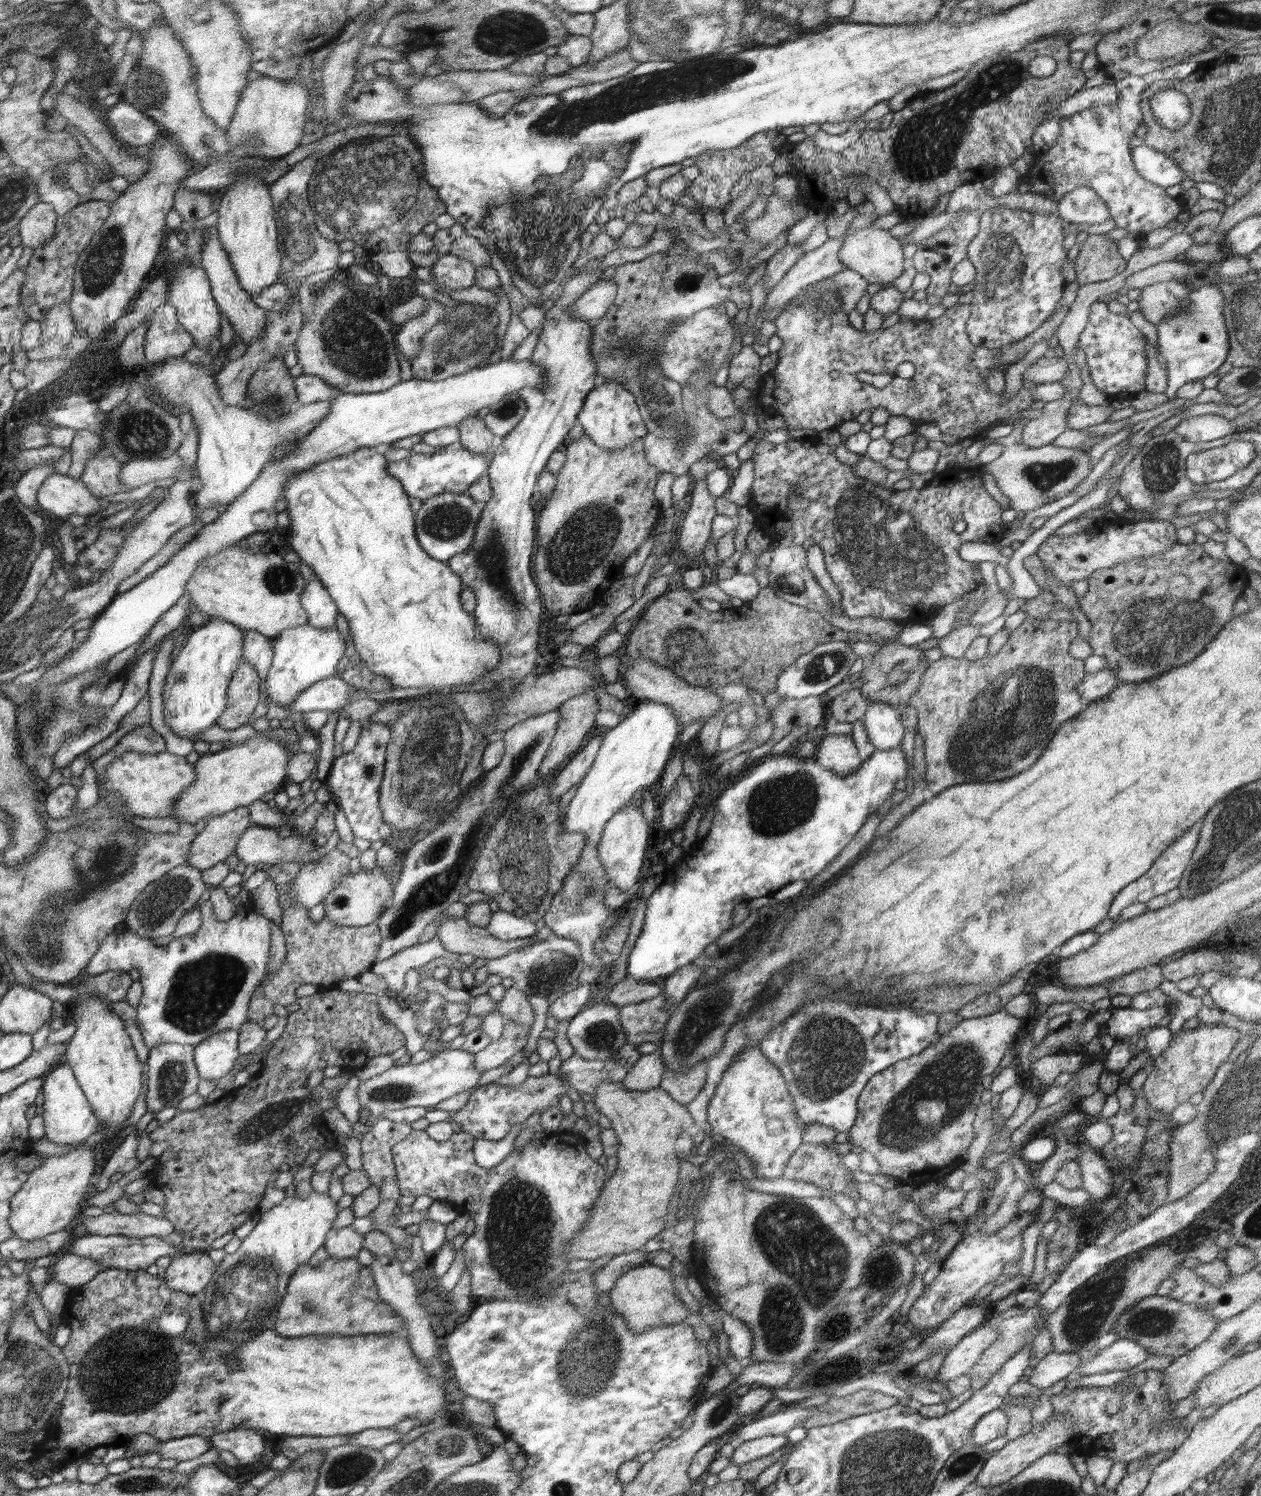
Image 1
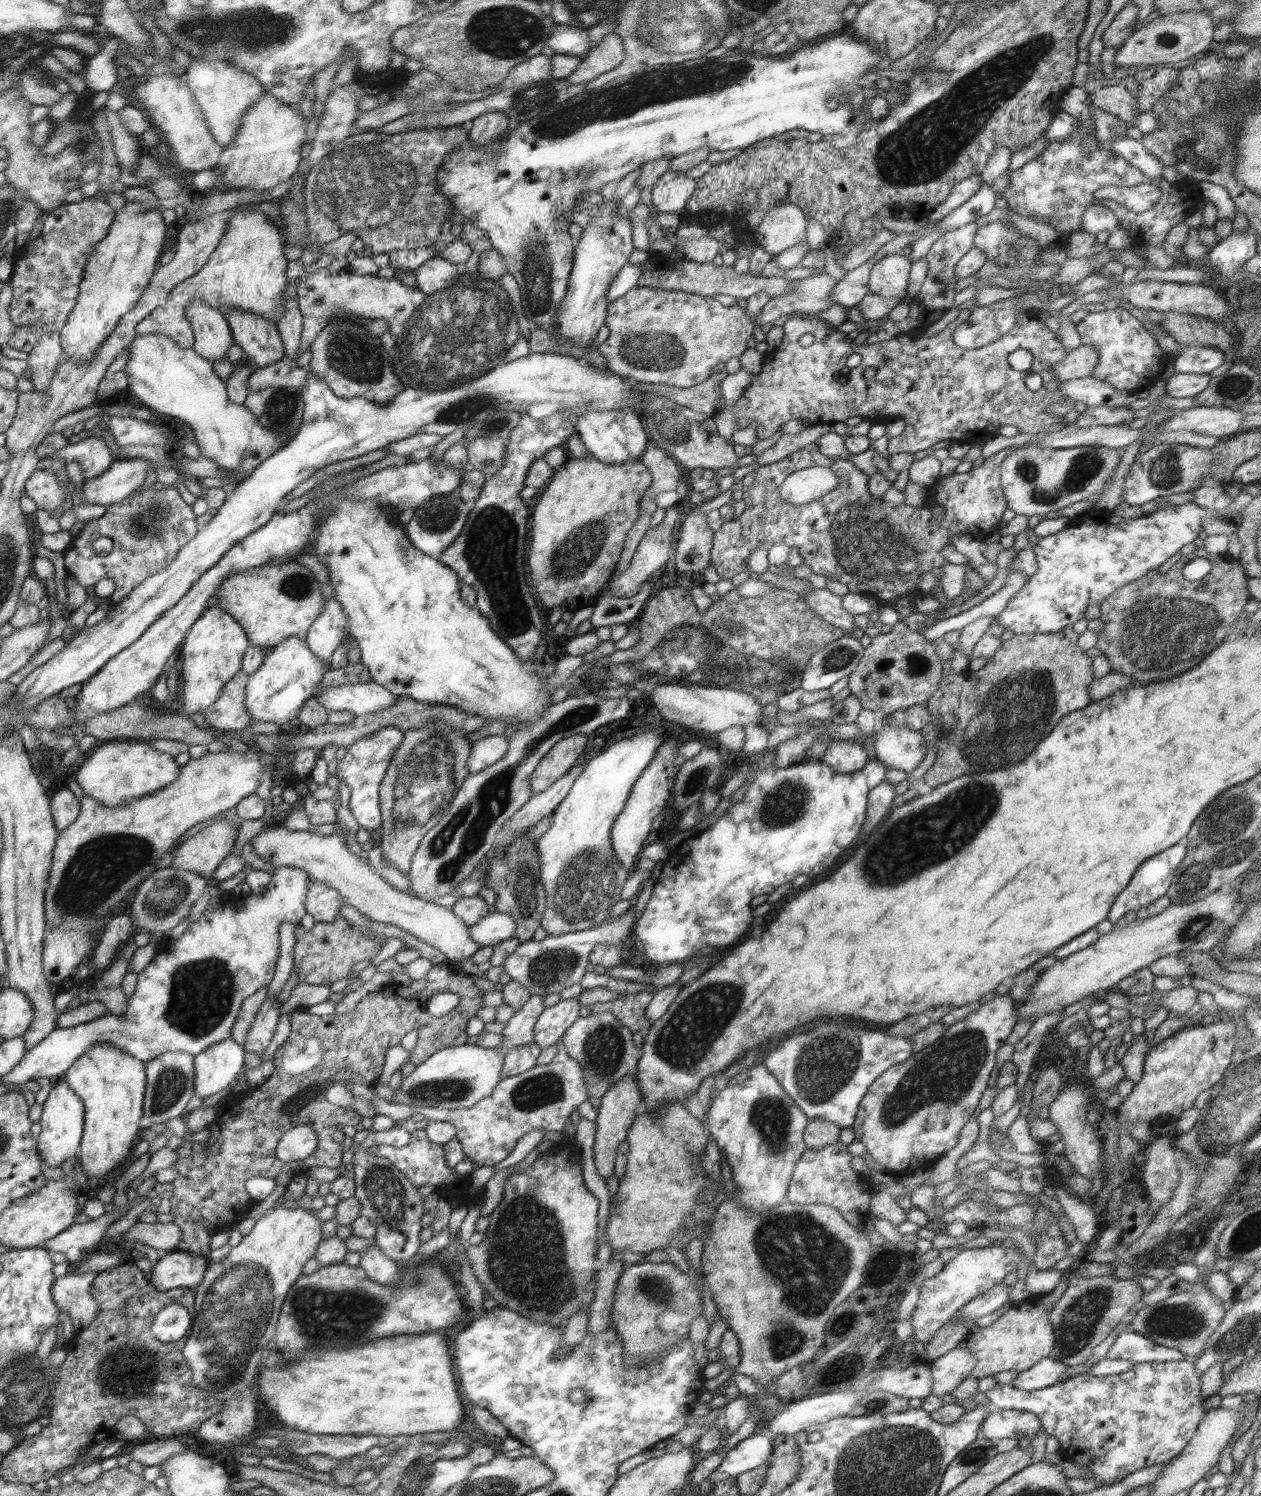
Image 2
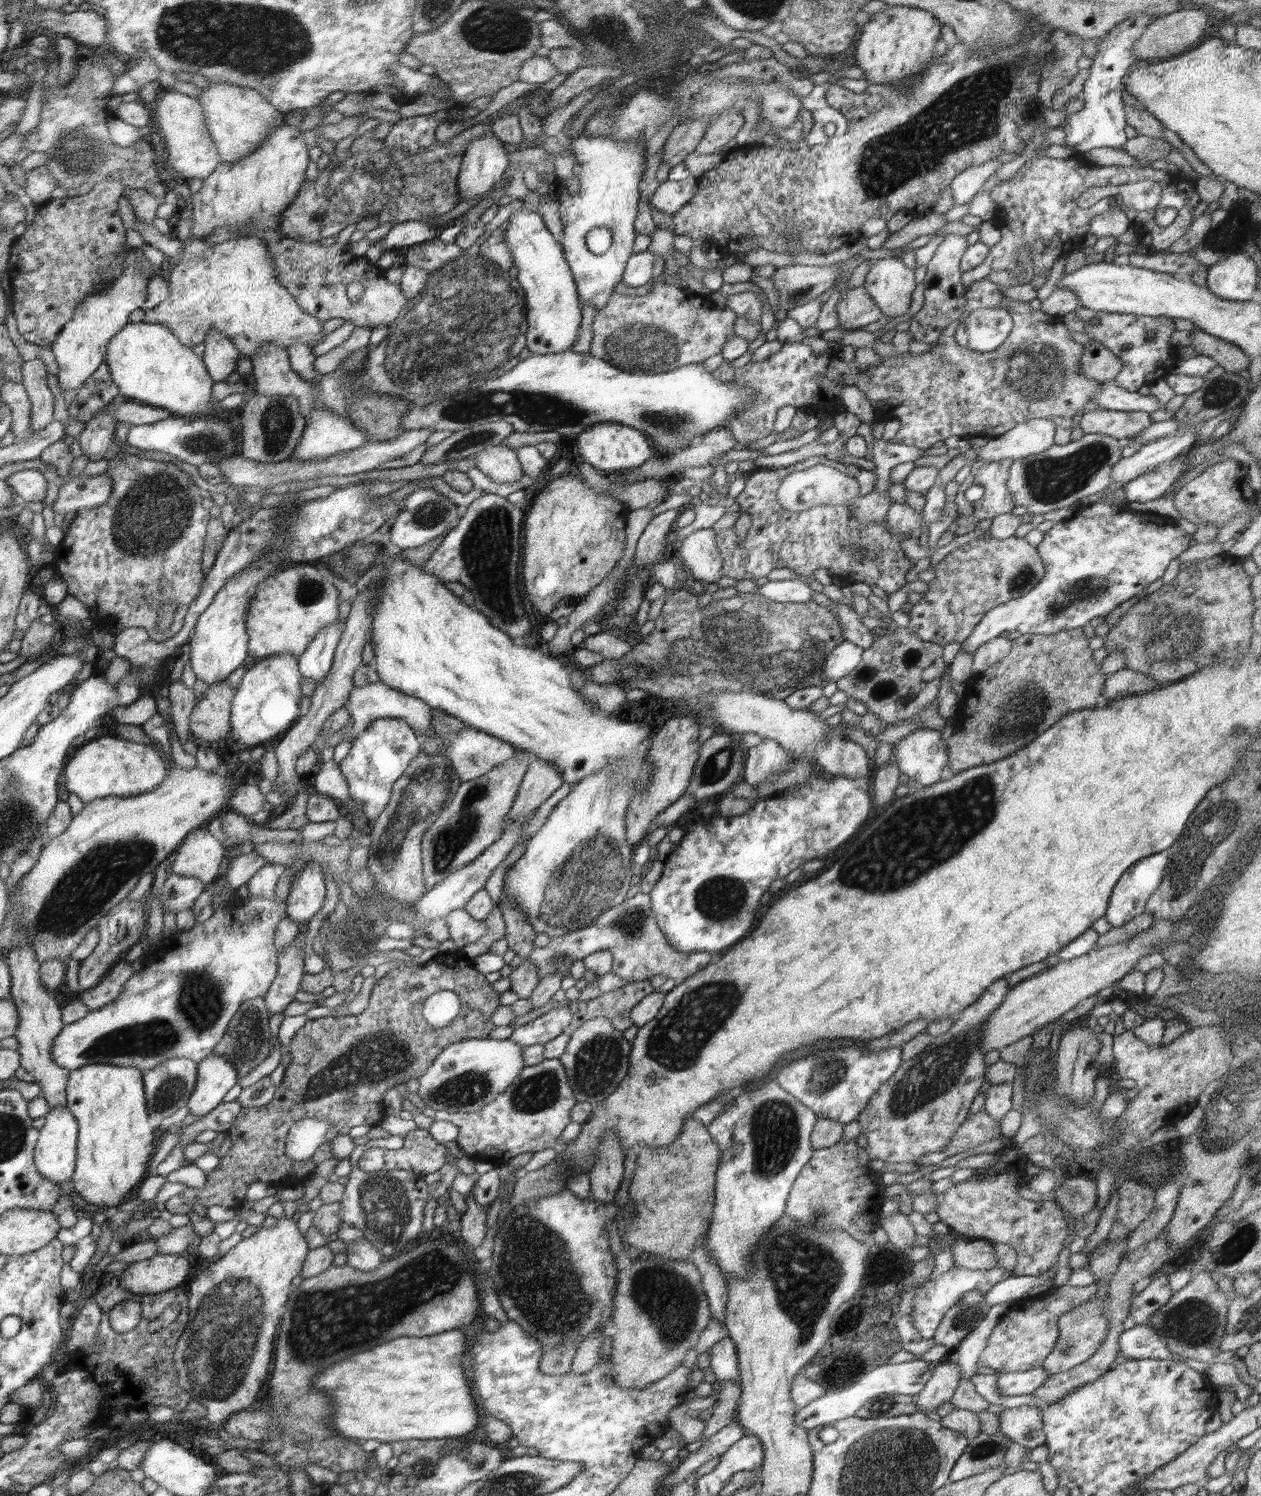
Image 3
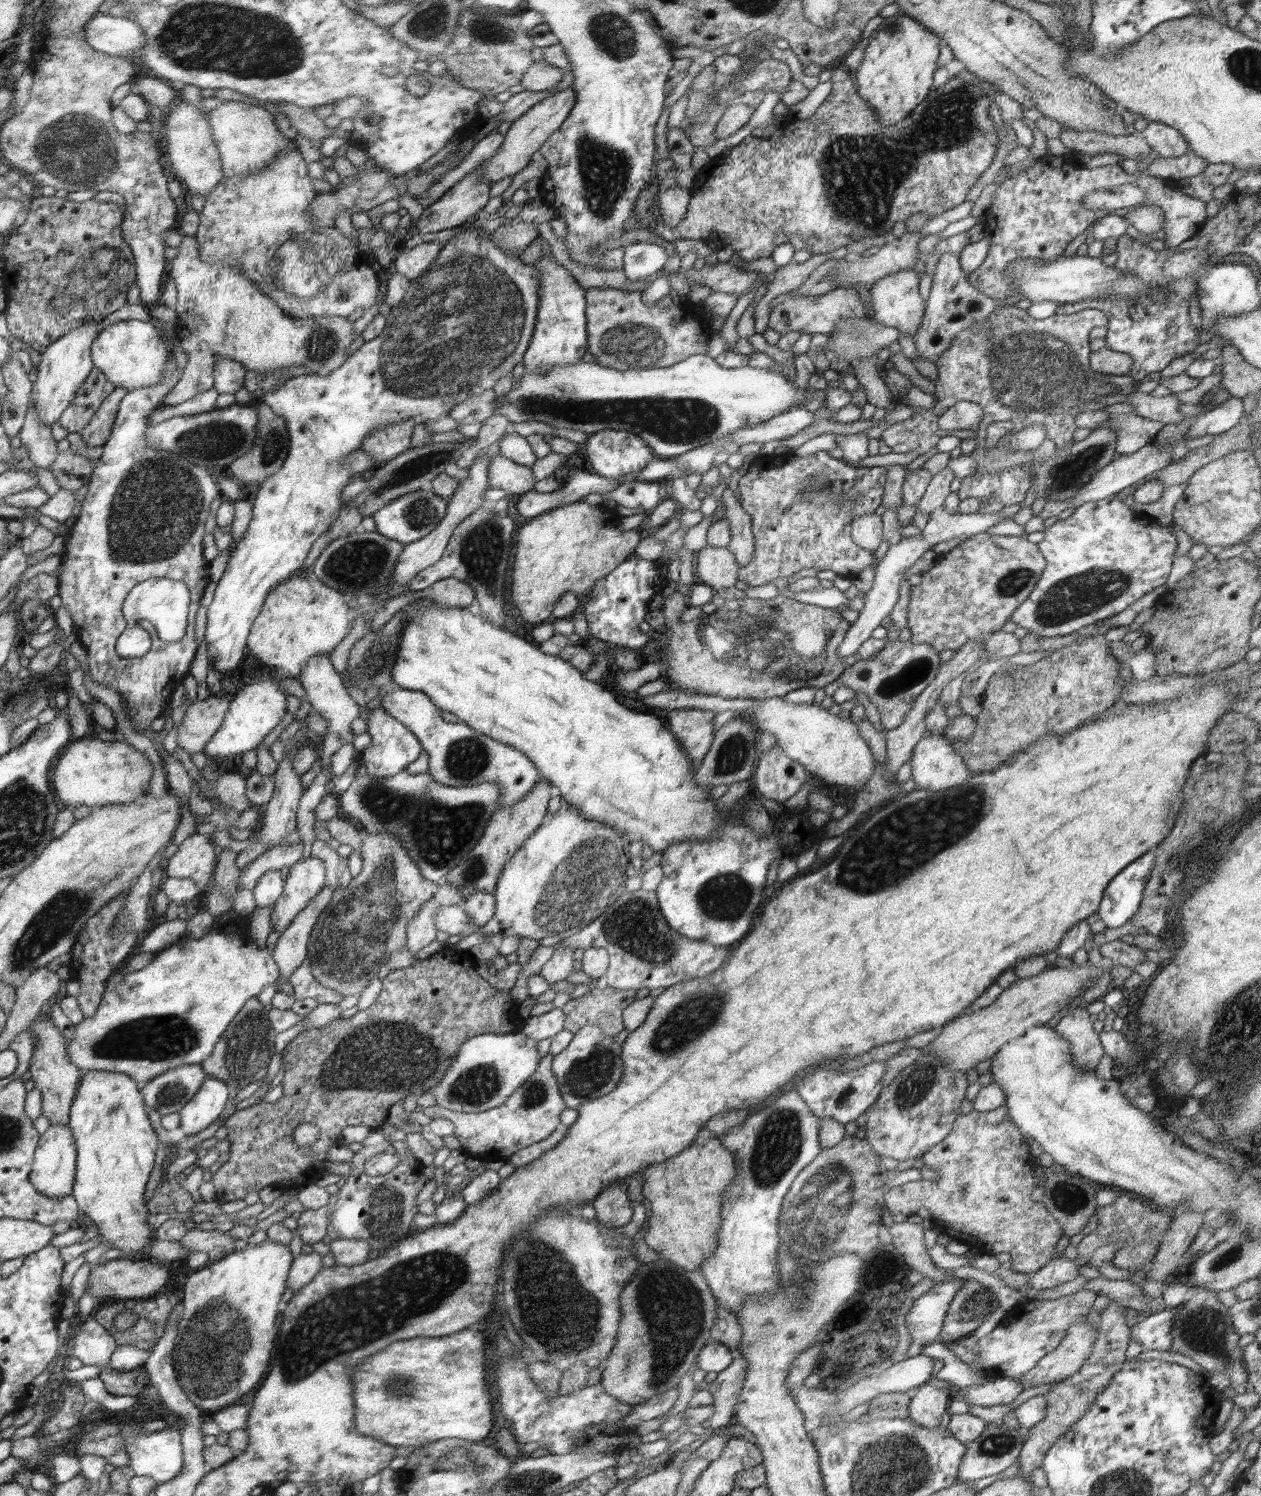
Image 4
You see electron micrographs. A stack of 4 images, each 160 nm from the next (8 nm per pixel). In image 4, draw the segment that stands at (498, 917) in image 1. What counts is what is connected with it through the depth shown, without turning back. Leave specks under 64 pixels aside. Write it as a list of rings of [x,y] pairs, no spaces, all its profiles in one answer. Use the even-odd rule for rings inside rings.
[[[460,904],[440,908],[436,912],[434,923],[436,931],[447,932],[450,938],[466,938],[474,932],[480,932],[482,928],[470,923],[468,915]]]

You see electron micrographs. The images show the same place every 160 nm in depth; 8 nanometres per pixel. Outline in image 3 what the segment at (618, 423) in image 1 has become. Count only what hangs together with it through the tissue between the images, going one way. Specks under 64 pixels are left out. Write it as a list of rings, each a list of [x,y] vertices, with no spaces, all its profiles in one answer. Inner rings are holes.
[[[602,422],[586,429],[574,437],[578,452],[584,463],[590,464],[598,473],[610,474],[630,470],[645,464],[651,457],[659,454],[652,440],[642,432],[617,422]]]

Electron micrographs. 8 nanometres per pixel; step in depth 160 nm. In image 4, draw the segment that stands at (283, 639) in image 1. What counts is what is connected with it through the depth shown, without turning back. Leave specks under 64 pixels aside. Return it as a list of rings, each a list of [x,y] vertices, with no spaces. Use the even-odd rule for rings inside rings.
[[[261,672],[260,677],[251,680],[233,698],[230,703],[228,715],[221,729],[213,736],[205,748],[205,756],[210,758],[228,758],[234,754],[242,754],[249,750],[255,750],[256,746],[266,738],[266,734],[275,726],[278,726],[286,710],[286,697],[288,694],[280,690],[278,682],[268,674]]]

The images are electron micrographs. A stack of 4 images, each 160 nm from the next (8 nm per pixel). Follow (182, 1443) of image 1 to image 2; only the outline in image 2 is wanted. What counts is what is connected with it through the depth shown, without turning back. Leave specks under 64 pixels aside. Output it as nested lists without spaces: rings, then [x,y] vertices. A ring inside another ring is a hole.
[[[175,1438],[165,1440],[154,1440],[140,1443],[134,1446],[129,1456],[133,1462],[138,1462],[144,1467],[161,1466],[172,1456],[188,1452],[188,1449]]]

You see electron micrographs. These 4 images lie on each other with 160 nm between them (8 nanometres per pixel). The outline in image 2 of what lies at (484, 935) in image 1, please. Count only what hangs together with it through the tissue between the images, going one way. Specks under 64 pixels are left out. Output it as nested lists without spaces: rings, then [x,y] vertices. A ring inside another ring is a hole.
[[[284,826],[262,829],[251,839],[255,853],[274,867],[291,866],[304,869],[316,879],[336,889],[345,903],[354,906],[370,921],[390,924],[410,932],[420,941],[444,953],[452,964],[462,964],[482,948],[470,939],[468,925],[456,917],[450,906],[423,901],[410,893],[396,890],[377,870],[360,856],[352,853],[341,835],[324,832],[291,831]]]

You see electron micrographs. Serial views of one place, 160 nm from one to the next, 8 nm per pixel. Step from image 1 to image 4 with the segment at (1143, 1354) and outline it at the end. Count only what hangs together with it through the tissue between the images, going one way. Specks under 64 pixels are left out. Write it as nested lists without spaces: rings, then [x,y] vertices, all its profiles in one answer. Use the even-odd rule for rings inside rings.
[[[1167,1308],[1151,1314],[1136,1325],[1131,1325],[1131,1336],[1136,1338],[1136,1342],[1139,1342],[1140,1347],[1144,1348],[1145,1351],[1171,1351],[1171,1330],[1176,1313],[1176,1308]]]

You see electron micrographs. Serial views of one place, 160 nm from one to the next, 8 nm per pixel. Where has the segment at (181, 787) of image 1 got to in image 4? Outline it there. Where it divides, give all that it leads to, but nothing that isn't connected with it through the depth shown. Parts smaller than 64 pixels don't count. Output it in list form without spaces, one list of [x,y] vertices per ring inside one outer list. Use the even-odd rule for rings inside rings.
[[[77,736],[74,741],[66,745],[55,760],[51,779],[58,798],[65,807],[79,807],[85,804],[89,807],[109,806],[109,804],[128,804],[149,794],[149,782],[152,778],[153,766],[144,752],[138,751],[128,742],[102,742],[98,738]]]

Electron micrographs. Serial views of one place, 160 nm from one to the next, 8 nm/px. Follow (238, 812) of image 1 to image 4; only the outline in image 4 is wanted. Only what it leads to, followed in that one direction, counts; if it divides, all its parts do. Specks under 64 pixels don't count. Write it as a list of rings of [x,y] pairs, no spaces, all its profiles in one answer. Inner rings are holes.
[[[194,833],[186,838],[178,851],[167,859],[167,877],[190,878],[201,891],[206,890],[216,864],[214,843],[210,835],[200,833]]]

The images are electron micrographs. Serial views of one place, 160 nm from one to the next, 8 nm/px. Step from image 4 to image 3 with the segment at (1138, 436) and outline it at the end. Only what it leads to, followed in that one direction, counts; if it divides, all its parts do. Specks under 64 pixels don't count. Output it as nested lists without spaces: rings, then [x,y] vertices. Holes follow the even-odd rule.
[[[1098,409],[1083,413],[1079,423],[1085,435],[1106,434],[1122,442],[1122,439],[1134,439],[1140,435],[1153,420],[1147,412]]]

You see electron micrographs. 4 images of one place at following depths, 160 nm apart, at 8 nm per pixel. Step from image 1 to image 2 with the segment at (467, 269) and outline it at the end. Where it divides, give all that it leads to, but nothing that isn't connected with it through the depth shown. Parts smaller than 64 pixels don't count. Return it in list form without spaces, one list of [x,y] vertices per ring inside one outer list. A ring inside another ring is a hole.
[[[438,253],[430,258],[428,262],[425,262],[420,266],[419,269],[413,271],[414,276],[416,276],[416,286],[426,295],[431,295],[435,293],[437,290],[442,290],[443,288],[448,288],[452,283],[457,281],[457,278],[462,275],[458,274],[458,267],[456,264],[452,264],[447,260],[444,260],[442,257],[438,255]]]

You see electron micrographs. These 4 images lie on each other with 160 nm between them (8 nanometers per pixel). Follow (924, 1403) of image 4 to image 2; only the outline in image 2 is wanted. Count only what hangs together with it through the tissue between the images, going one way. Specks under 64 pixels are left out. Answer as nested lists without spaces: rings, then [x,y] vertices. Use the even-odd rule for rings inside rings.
[[[963,1346],[939,1356],[929,1364],[933,1378],[932,1394],[939,1399],[951,1394],[963,1380],[971,1376],[976,1363],[977,1358]]]

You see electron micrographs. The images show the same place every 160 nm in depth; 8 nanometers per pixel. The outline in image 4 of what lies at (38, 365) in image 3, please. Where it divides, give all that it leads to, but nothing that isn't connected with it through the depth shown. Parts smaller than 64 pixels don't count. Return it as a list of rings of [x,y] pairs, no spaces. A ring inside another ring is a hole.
[[[33,404],[29,406],[21,432],[17,435],[28,451],[35,467],[50,470],[58,457],[57,443],[52,437],[52,426],[46,426],[36,415]]]

